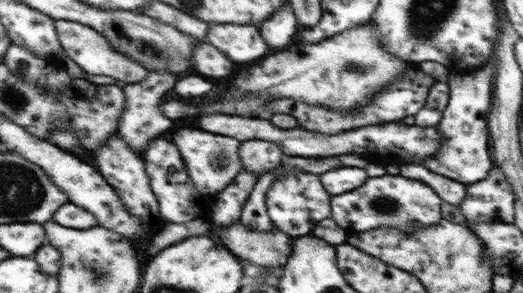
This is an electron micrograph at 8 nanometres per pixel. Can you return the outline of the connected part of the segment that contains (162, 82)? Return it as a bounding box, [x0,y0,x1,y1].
[119,70,177,157]

